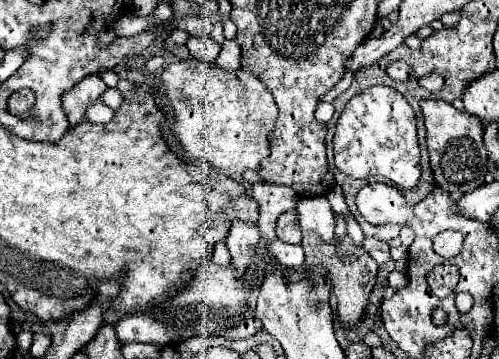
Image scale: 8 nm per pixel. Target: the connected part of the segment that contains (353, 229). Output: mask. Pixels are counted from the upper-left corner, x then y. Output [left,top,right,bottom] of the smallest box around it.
[347,214,363,244]

